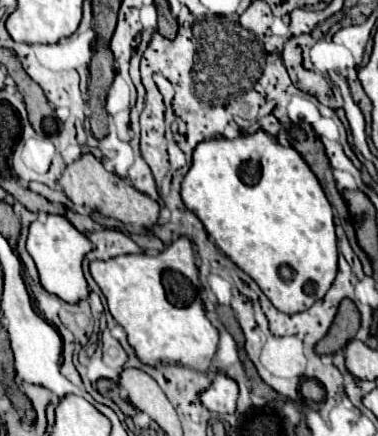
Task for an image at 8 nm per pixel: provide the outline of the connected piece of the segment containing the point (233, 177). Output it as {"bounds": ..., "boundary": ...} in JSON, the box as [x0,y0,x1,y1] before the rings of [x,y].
{"bounds":[181,130,337,312],"boundary":[[[261,130],[253,136],[239,136],[235,140],[205,140],[197,144],[193,152],[193,164],[181,184],[181,198],[187,210],[203,222],[215,246],[257,282],[279,312],[303,312],[331,288],[337,274],[333,208],[315,174],[291,146],[281,146]]]}

